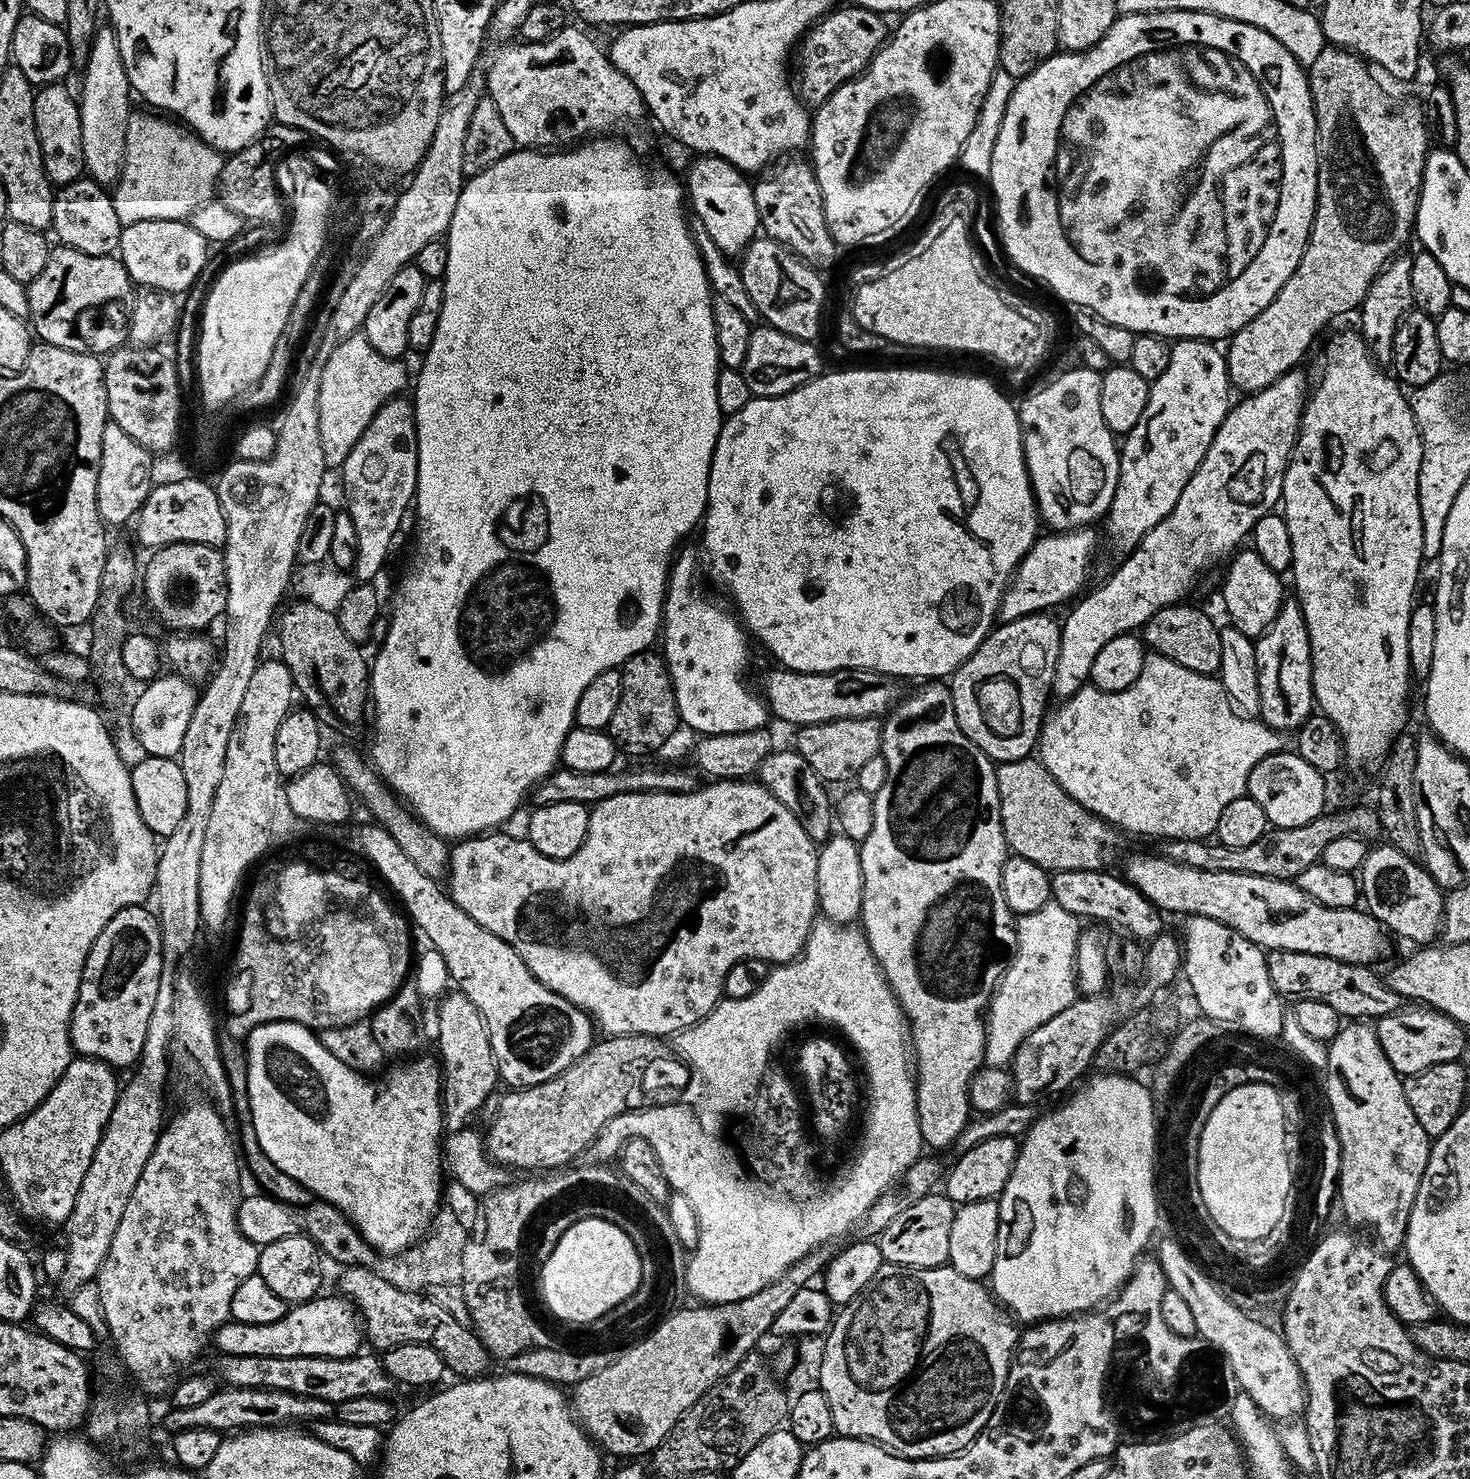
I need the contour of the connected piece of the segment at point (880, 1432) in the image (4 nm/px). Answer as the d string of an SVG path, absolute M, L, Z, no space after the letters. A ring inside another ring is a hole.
M883 1263L874 1274L872 1282L864 1287L858 1295L843 1305L835 1313L831 1328L824 1340L824 1353L820 1356L820 1381L818 1387L826 1394L826 1402L830 1402L830 1414L834 1414L834 1426L841 1436L853 1436L859 1440L873 1440L882 1444L898 1456L911 1460L932 1460L936 1456L954 1456L969 1448L974 1438L990 1422L990 1414L994 1414L1000 1395L1006 1388L1008 1371L1012 1369L1016 1349L1022 1335L1017 1321L1011 1312L992 1295L981 1281L966 1278L966 1274L958 1274L950 1266L942 1268L907 1268L897 1264Z

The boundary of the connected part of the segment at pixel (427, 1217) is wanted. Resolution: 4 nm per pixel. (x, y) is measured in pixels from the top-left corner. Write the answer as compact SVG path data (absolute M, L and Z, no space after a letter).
M275 1020L249 1028L246 1032L248 1062L248 1097L254 1130L258 1134L258 1142L262 1150L290 1178L297 1180L306 1190L310 1190L317 1201L333 1204L348 1216L349 1222L362 1234L362 1238L371 1248L381 1254L400 1254L411 1249L433 1227L434 1221L442 1208L442 1183L440 1184L440 1168L442 1172L442 1136L445 1131L444 1105L442 1103L442 1069L435 1059L424 1056L421 1060L409 1059L409 1064L400 1064L388 1072L388 1077L377 1086L372 1078L334 1058L319 1037L307 1024L295 1024L292 1020Z

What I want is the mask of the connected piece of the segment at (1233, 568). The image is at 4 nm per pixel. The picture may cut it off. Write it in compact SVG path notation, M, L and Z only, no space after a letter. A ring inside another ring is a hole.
M1251 546L1241 547L1232 558L1233 560L1228 564L1228 573L1224 576L1224 585L1220 588L1224 608L1232 619L1229 620L1231 627L1237 628L1247 636L1259 638L1270 626L1270 622L1278 618L1280 609L1284 606L1286 593L1284 593L1284 584L1280 581L1283 580L1281 573L1270 570L1270 566L1262 562L1262 558Z

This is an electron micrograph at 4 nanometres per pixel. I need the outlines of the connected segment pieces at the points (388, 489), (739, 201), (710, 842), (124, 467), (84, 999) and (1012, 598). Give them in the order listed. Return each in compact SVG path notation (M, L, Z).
M401 394L388 400L370 418L370 426L362 430L362 438L354 442L350 454L344 459L344 500L346 510L350 514L350 522L354 522L354 531L358 533L356 547L356 562L354 565L355 579L360 582L375 581L375 576L384 568L388 560L388 551L400 532L400 523L404 515L409 515L416 498L416 483L418 482L418 442L416 441L416 406L407 395Z
M700 154L695 157L696 161L688 168L688 180L686 179L686 200L696 213L695 219L706 226L706 231L710 233L710 238L718 245L718 250L722 250L729 258L736 258L743 253L744 249L757 239L761 231L760 219L758 218L758 206L754 206L754 184L745 173L737 170L733 164L726 162L721 156L710 156Z
M752 778L742 780L712 780L708 785L697 786L692 792L670 794L669 792L627 792L614 798L591 805L588 829L582 846L570 858L555 860L546 858L527 838L496 836L500 834L477 834L464 838L451 849L448 857L446 891L454 903L478 926L498 934L526 962L530 974L542 982L554 994L566 998L574 1006L592 1017L595 1027L605 1037L618 1035L648 1035L661 1038L675 1037L685 1028L693 1028L710 1010L714 1010L724 996L726 974L734 962L763 960L779 966L796 959L804 950L804 943L812 932L818 916L816 887L818 886L817 845L802 830L798 818L765 784Z
M111 422L102 430L102 458L98 466L98 514L105 525L124 524L133 519L154 487L153 453L134 442L122 426Z
M135 904L118 910L110 922L98 934L94 946L84 963L78 986L78 998L74 1002L68 1034L73 1053L77 1057L101 1060L113 1070L131 1069L139 1061L142 1046L146 1042L146 1022L154 1010L154 998L158 998L158 982L166 967L164 943L160 937L160 921L147 907Z
M1089 526L1070 532L1053 531L1048 534L1052 536L1041 535L1021 558L1015 576L1008 581L1000 603L999 619L1017 620L1023 616L1033 616L1036 612L1047 613L1055 604L1067 605L1073 598L1079 597L1082 592L1080 587L1088 580L1092 555L1096 552L1096 530Z

